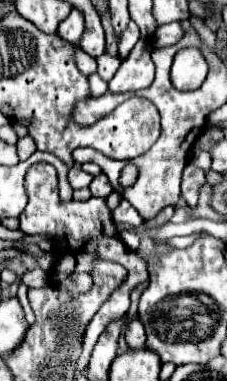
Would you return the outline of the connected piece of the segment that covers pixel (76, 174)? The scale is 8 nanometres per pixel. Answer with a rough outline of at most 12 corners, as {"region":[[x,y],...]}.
{"region":[[70,168],[68,180],[72,188],[84,188],[92,182],[92,176]]}

